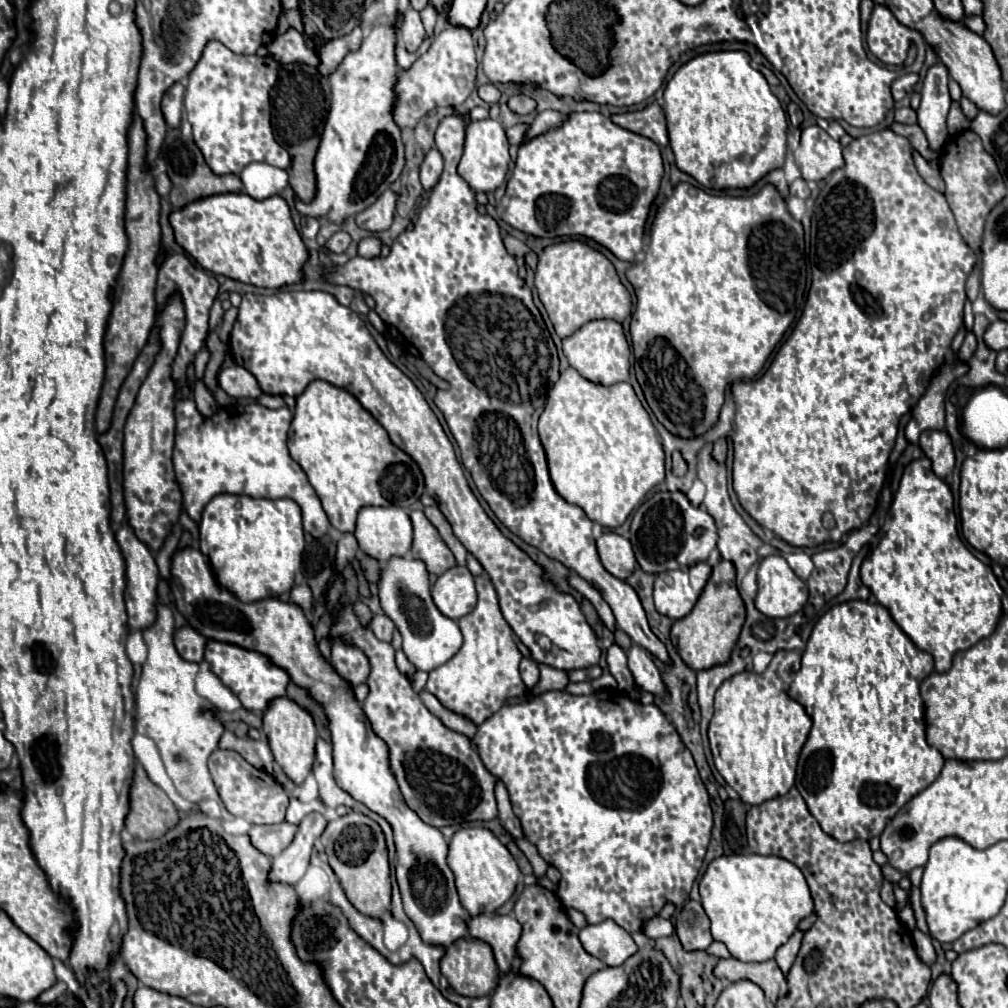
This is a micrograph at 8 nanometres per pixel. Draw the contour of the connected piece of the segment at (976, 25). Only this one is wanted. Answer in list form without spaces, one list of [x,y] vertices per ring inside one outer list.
[[[965,16],[961,22],[965,28],[969,28],[975,34],[983,34],[983,30],[985,30],[985,22],[981,16]]]

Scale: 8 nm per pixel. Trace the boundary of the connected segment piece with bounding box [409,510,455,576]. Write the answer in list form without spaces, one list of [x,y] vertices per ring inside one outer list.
[[[413,510],[411,514],[413,524],[413,544],[409,550],[411,558],[421,558],[427,564],[429,574],[443,574],[455,566],[455,556],[441,540],[437,528],[427,520],[421,510]]]

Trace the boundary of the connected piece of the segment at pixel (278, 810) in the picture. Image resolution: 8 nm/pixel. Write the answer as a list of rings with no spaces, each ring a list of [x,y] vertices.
[[[215,750],[209,756],[209,770],[225,808],[233,816],[241,816],[247,822],[255,824],[277,824],[285,820],[285,808],[289,804],[287,792],[275,780],[265,780],[261,770],[251,768],[237,752]]]

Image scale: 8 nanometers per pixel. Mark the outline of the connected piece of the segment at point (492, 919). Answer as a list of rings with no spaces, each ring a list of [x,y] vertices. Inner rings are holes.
[[[477,916],[469,920],[469,936],[483,940],[493,948],[497,966],[503,974],[511,972],[511,962],[517,954],[521,924],[513,916]]]

